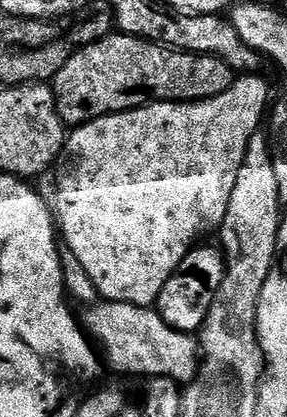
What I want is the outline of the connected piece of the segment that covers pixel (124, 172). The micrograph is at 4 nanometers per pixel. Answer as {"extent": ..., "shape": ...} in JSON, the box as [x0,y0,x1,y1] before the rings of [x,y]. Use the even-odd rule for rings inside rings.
{"extent":[54,73,270,307],"shape":[[[244,73],[239,76],[230,85],[230,89],[226,89],[226,93],[222,93],[218,97],[213,99],[203,99],[197,103],[147,103],[145,107],[136,107],[133,111],[123,111],[122,113],[114,113],[113,115],[107,115],[106,117],[98,117],[94,121],[89,123],[84,123],[82,126],[75,128],[67,136],[67,142],[64,145],[64,150],[62,154],[62,164],[64,163],[64,168],[60,171],[60,204],[54,207],[54,219],[58,224],[59,234],[62,236],[62,243],[65,248],[68,247],[72,250],[72,255],[76,258],[76,263],[81,267],[82,270],[88,274],[88,279],[90,282],[96,286],[96,291],[101,296],[101,300],[107,302],[128,302],[130,305],[138,305],[142,307],[152,307],[155,304],[156,298],[162,293],[162,289],[166,285],[166,281],[171,279],[173,273],[179,268],[183,263],[183,259],[187,257],[188,252],[197,246],[198,240],[196,238],[199,235],[204,235],[207,231],[215,232],[224,223],[224,218],[226,217],[226,209],[230,205],[230,193],[234,193],[234,181],[238,181],[238,169],[242,169],[242,161],[246,157],[248,152],[248,146],[252,144],[253,139],[257,138],[258,132],[256,131],[260,127],[260,122],[265,122],[266,112],[270,107],[270,99],[268,103],[268,83],[264,79],[259,79],[261,76],[256,73]]]}

